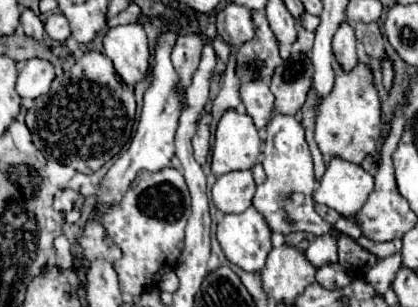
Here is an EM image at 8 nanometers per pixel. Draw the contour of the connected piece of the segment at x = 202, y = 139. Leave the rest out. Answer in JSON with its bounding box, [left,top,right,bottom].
[193,113,211,165]

